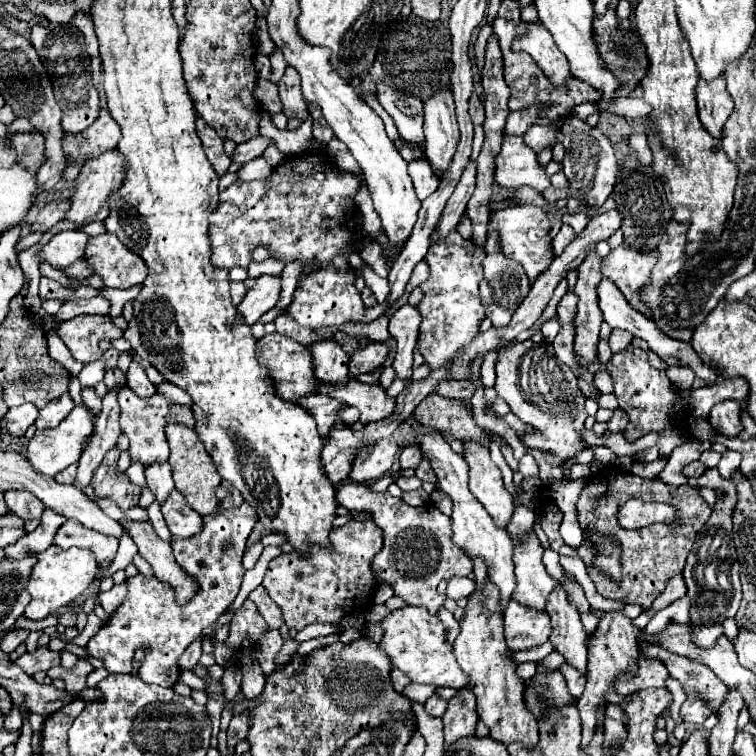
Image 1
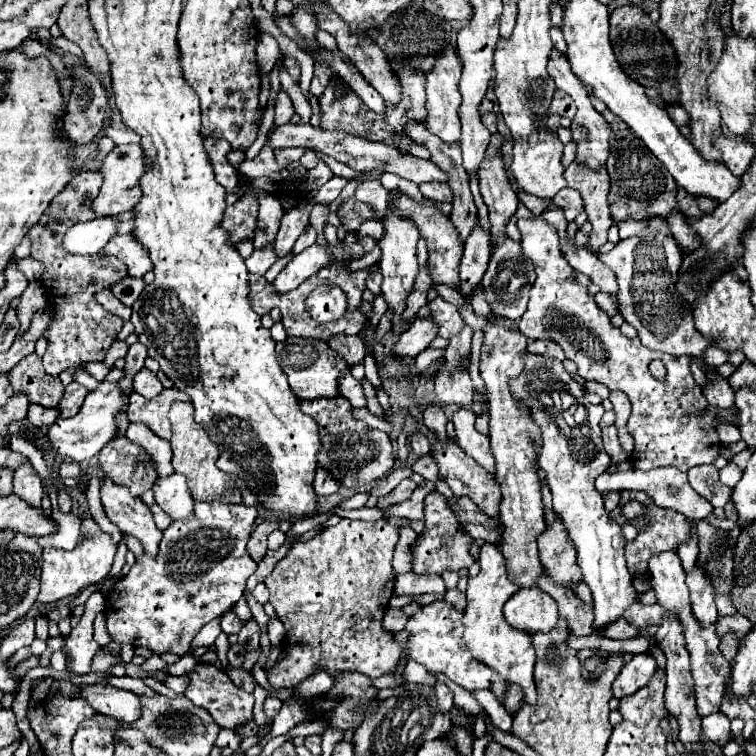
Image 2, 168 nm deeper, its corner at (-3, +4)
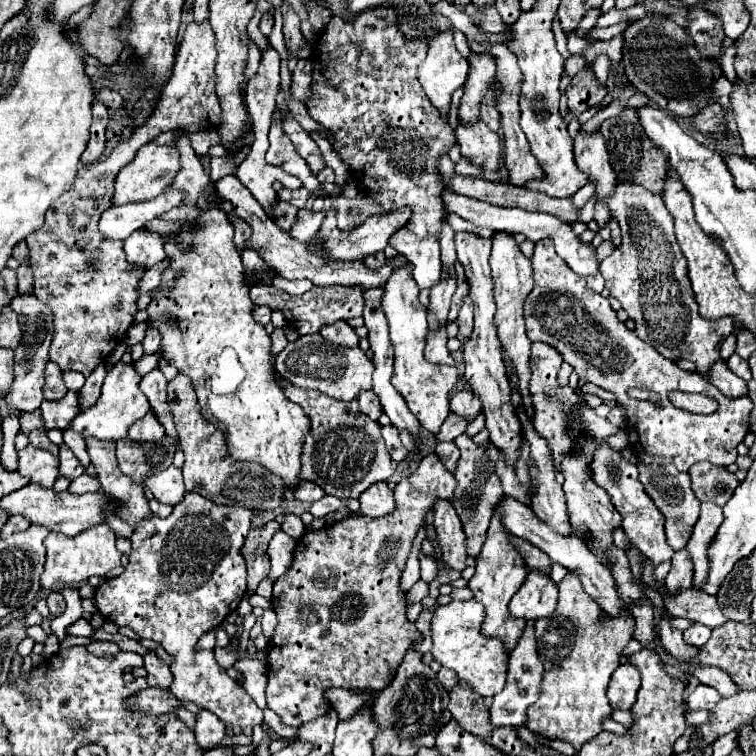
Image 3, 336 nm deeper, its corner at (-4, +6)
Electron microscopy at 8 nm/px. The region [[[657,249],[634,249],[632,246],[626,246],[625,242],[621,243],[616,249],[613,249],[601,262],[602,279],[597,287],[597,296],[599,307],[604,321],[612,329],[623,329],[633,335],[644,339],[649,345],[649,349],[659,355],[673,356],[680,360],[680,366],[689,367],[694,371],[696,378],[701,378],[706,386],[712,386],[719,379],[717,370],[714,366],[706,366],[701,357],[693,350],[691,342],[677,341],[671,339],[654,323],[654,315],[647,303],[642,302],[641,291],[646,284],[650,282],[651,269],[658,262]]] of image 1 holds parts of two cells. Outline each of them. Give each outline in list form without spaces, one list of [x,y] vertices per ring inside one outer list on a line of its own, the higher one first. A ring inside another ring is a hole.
[[[621,243],[601,262],[602,278],[613,281],[635,311],[654,320],[652,310],[642,302],[641,291],[650,282],[651,269],[658,262],[657,249],[634,249]]]
[[[602,278],[597,287],[597,296],[604,321],[609,324],[609,327],[612,329],[623,329],[631,333],[633,337],[644,339],[644,341],[649,344],[649,349],[657,353],[659,357],[670,355],[678,358],[680,360],[680,366],[683,365],[691,368],[696,378],[701,378],[706,386],[712,386],[712,384],[719,379],[718,371],[714,370],[714,366],[706,366],[706,363],[702,362],[701,357],[693,350],[691,342],[677,341],[677,339],[671,339],[671,337],[662,333],[661,330],[655,326],[654,320],[647,319],[647,317],[635,311],[634,307],[629,305],[624,295],[622,295],[621,290],[613,281]]]

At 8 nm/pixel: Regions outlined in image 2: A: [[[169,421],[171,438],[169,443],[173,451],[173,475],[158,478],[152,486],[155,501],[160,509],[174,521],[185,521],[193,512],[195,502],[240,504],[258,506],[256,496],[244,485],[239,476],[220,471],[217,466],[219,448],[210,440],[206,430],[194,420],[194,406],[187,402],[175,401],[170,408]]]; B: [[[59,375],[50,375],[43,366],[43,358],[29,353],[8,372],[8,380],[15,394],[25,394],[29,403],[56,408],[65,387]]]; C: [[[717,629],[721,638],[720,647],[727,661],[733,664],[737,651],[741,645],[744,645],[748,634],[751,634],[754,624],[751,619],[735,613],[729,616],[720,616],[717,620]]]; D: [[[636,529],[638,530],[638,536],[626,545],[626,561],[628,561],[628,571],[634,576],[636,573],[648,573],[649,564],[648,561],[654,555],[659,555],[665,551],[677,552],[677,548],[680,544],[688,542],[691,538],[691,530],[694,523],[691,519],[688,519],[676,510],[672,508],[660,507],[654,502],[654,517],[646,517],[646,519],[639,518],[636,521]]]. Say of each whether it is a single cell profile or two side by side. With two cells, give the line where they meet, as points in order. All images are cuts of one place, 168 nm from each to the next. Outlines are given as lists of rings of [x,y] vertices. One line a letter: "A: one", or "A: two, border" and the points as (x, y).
A: two, border (174, 472), (181, 474), (186, 480), (189, 493), (194, 502)
B: one
C: two, border (721, 638), (725, 634), (732, 633), (739, 646)
D: one

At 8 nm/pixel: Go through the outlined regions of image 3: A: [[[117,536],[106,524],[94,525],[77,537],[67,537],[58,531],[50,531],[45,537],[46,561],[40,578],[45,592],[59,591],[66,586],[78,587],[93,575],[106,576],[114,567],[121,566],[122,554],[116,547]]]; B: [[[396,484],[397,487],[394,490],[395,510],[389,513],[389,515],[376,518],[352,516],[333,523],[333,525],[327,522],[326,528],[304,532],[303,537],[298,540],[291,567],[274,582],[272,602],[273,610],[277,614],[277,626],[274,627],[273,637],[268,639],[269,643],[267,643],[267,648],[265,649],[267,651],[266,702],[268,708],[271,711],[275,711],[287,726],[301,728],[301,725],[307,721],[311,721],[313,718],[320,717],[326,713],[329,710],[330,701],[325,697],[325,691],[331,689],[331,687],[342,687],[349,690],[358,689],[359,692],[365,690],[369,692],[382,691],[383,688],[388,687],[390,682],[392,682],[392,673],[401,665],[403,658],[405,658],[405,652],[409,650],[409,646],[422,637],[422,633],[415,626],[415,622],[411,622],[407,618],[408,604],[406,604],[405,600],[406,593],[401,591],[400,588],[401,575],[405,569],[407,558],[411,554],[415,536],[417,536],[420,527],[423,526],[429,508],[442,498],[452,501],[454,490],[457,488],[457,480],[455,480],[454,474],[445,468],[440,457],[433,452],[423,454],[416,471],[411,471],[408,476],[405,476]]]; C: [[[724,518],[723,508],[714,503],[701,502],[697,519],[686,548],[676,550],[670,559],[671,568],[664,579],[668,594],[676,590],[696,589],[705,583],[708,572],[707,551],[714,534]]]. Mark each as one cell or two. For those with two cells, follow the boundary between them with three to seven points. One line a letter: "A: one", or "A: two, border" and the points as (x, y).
A: one
B: one
C: two, border (686, 548), (693, 563), (692, 587)

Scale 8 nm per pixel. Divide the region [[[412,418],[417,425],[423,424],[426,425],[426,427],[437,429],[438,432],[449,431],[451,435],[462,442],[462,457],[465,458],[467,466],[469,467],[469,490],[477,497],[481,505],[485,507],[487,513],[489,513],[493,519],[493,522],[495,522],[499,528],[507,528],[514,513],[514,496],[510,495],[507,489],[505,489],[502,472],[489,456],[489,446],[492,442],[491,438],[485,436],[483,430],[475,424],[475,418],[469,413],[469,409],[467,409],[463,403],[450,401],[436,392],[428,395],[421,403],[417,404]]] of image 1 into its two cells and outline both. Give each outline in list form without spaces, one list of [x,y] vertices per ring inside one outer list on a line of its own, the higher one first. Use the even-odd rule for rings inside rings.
[[[439,393],[425,397],[417,404],[412,418],[416,424],[437,429],[438,432],[449,431],[456,439],[474,440],[490,448],[491,438],[485,436],[483,430],[475,424],[475,418],[463,403],[450,401]]]
[[[464,440],[463,455],[469,467],[469,490],[485,507],[499,528],[507,528],[514,513],[513,499],[505,489],[502,472],[489,456],[489,448],[474,440]]]

